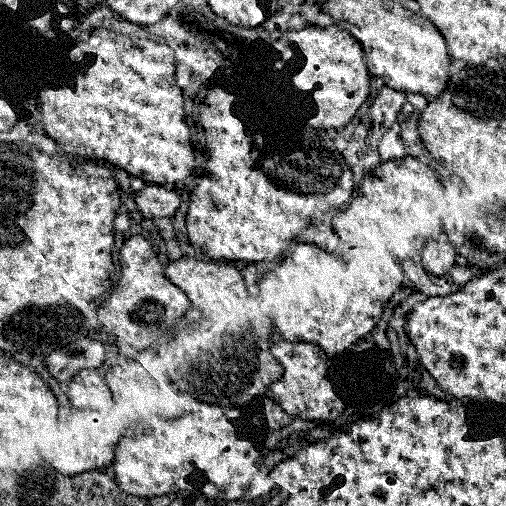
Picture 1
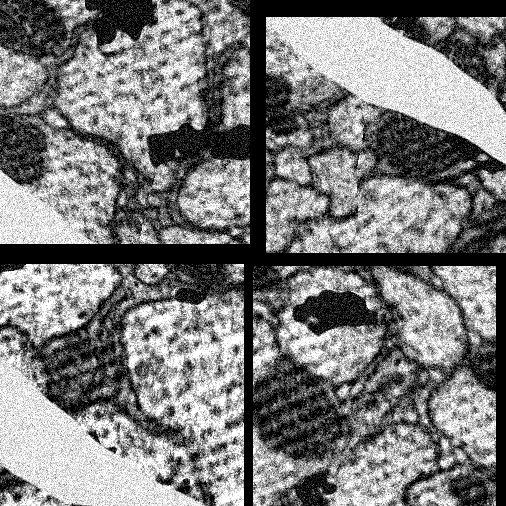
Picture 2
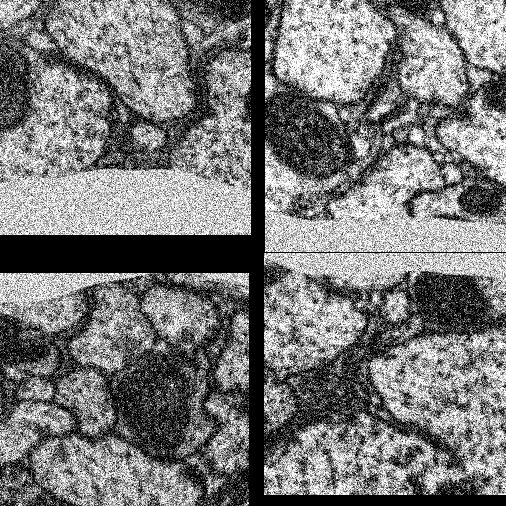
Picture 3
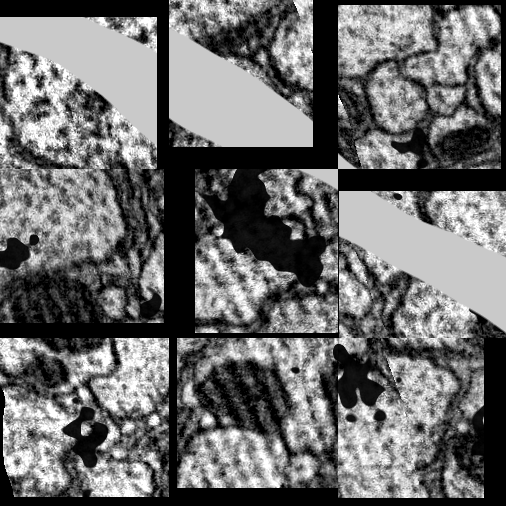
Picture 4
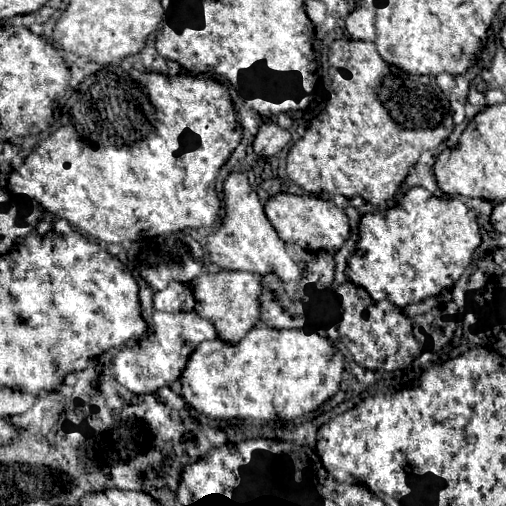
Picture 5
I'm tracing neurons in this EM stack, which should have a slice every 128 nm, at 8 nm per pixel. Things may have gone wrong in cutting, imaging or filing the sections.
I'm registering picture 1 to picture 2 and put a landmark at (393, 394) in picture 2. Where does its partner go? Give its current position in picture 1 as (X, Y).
(396, 133)

